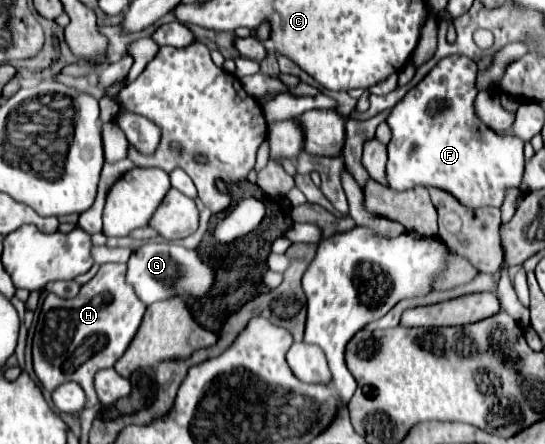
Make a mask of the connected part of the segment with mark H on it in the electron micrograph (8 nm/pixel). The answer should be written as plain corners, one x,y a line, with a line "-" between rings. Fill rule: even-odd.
105,263
75,297
63,299
55,293
45,297
33,337
33,367
39,383
47,391
53,391
67,381
75,381
83,387
89,407
99,403
93,389
93,377
99,369
113,367
123,355
135,337
145,311
145,305
125,281
125,269
123,263

